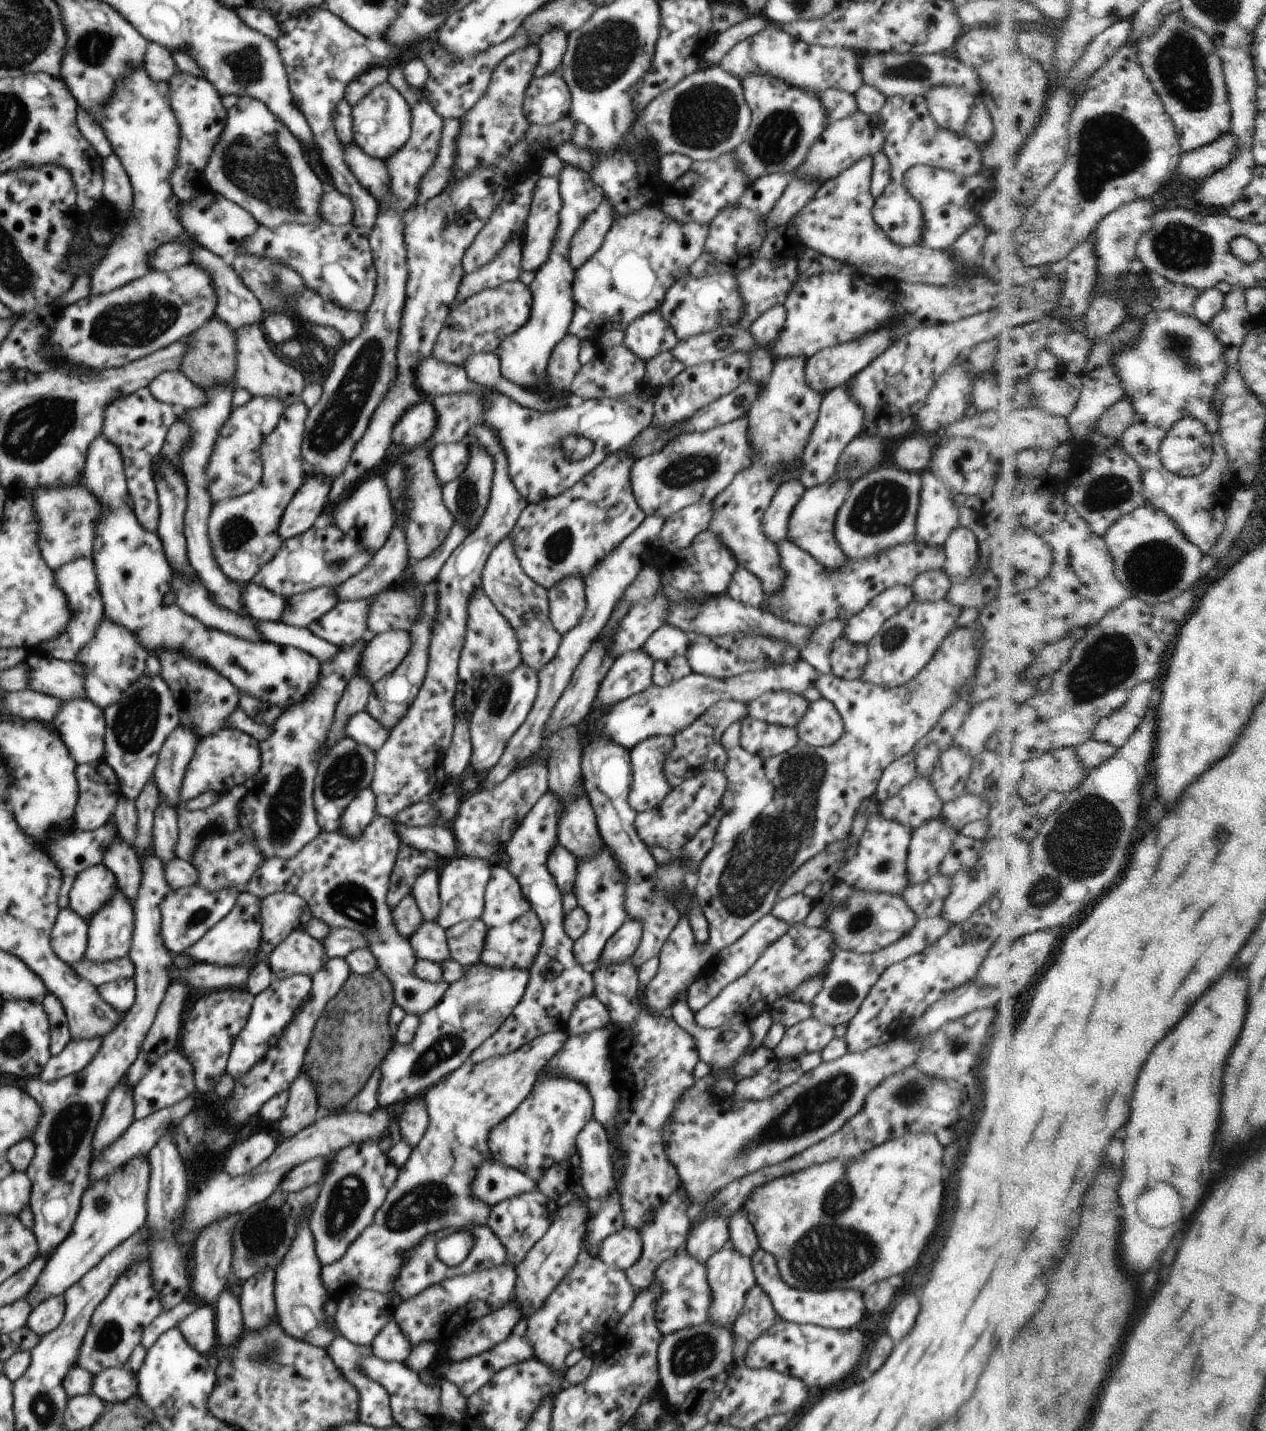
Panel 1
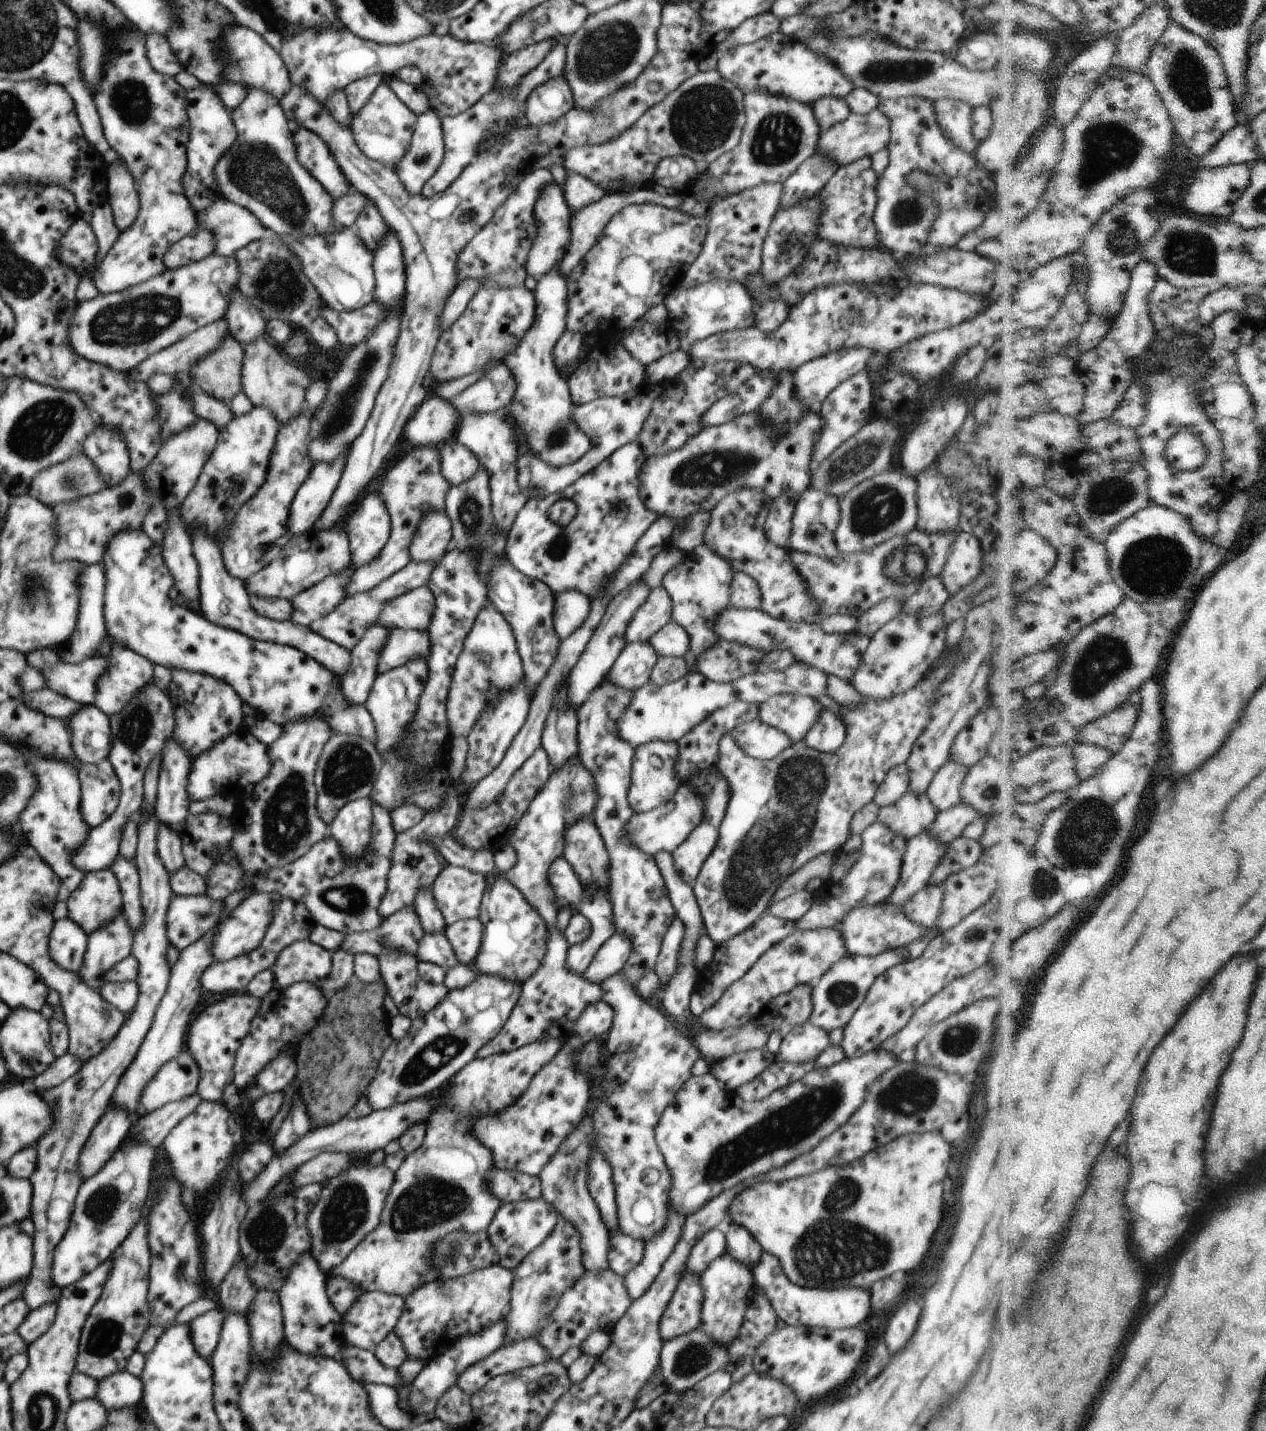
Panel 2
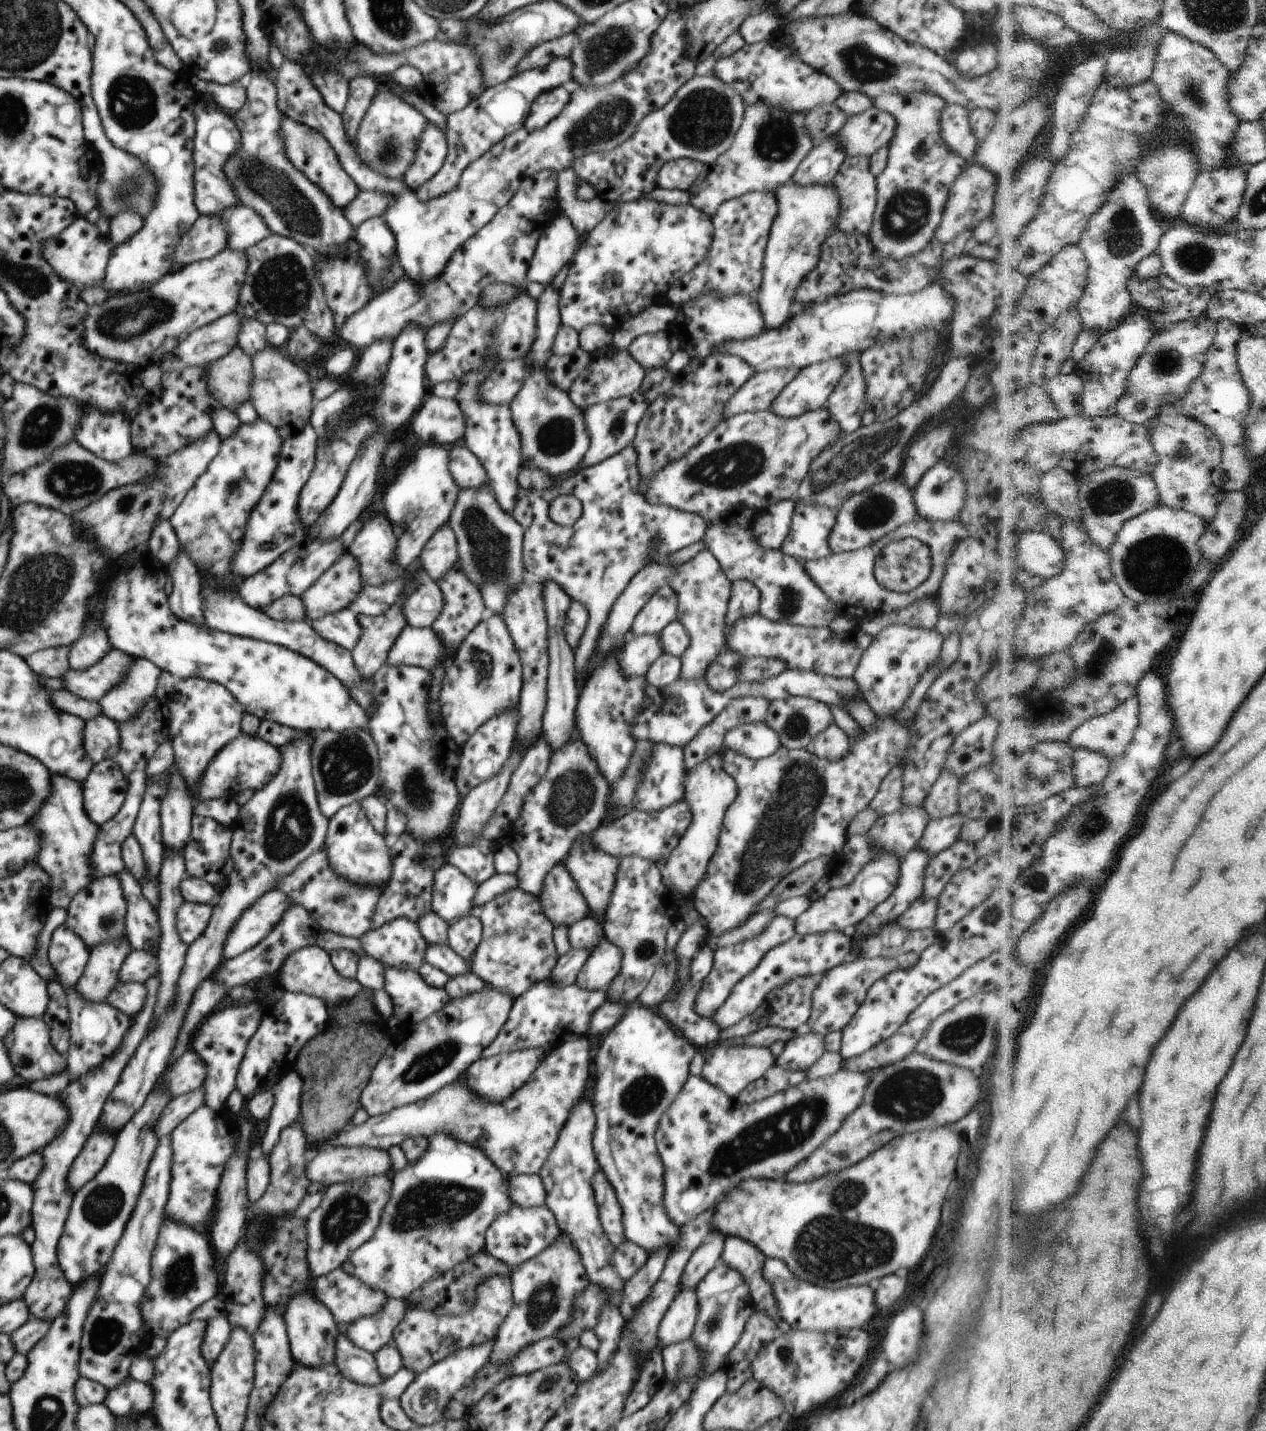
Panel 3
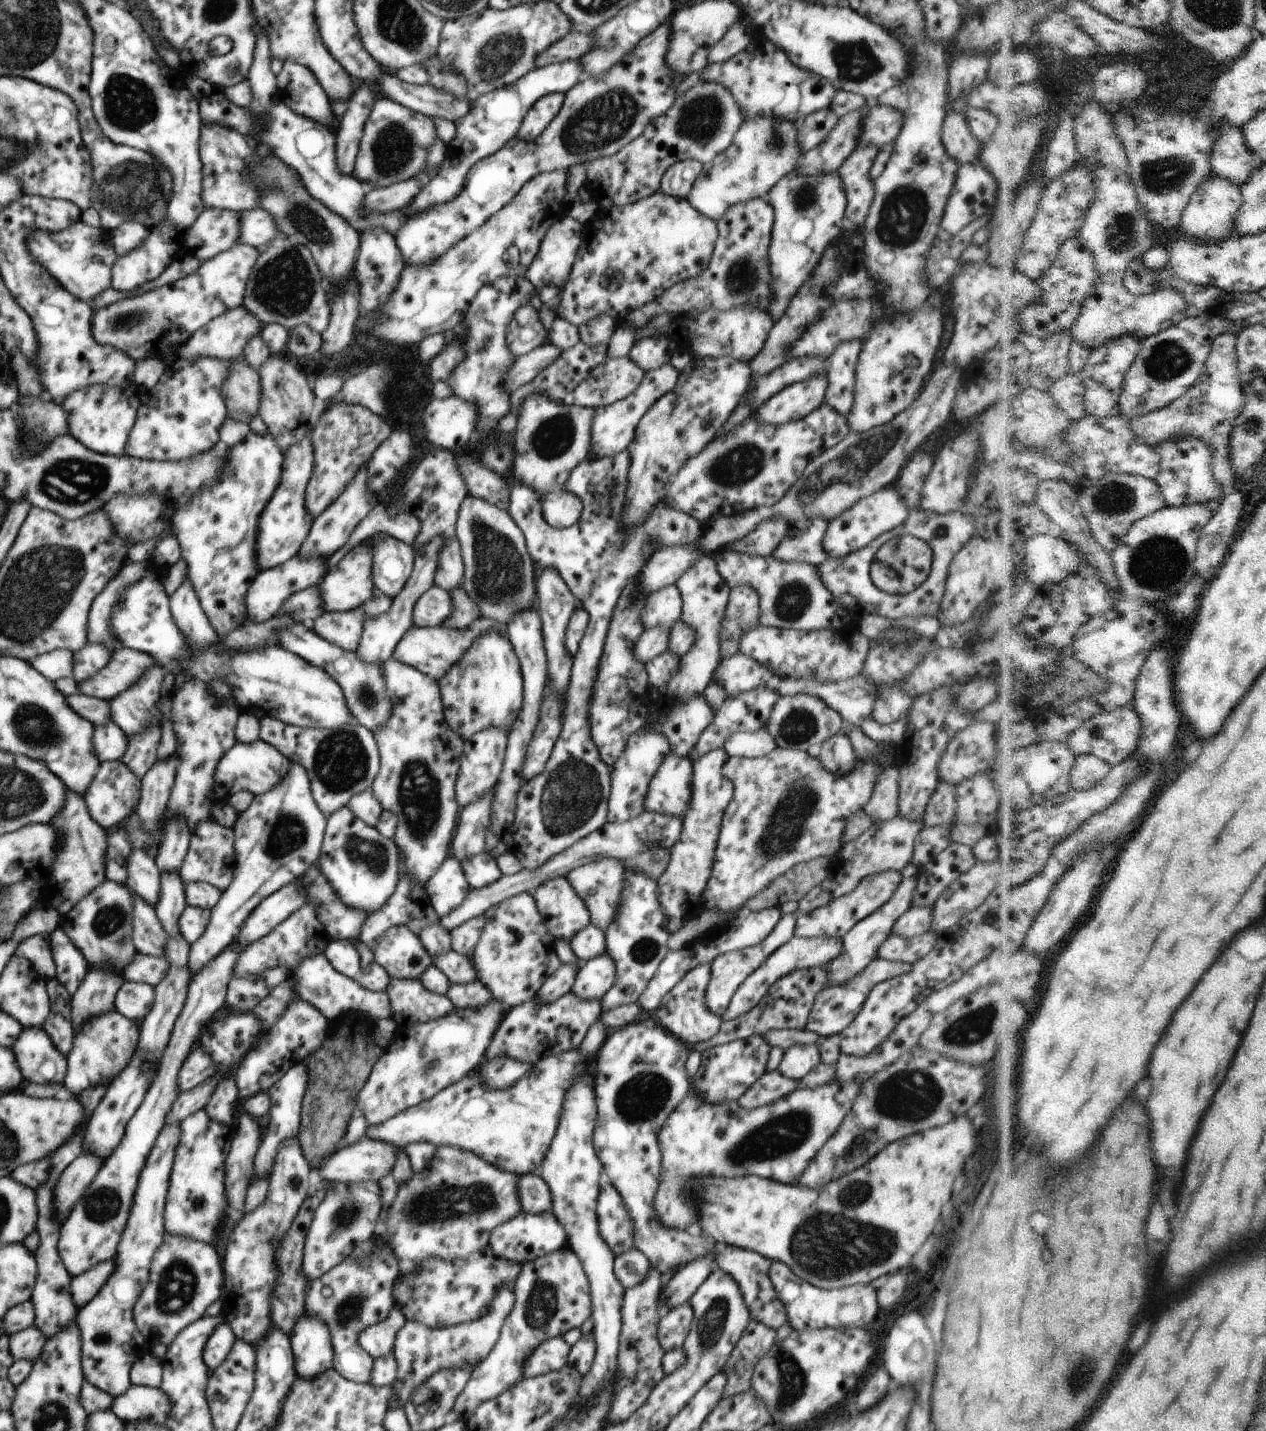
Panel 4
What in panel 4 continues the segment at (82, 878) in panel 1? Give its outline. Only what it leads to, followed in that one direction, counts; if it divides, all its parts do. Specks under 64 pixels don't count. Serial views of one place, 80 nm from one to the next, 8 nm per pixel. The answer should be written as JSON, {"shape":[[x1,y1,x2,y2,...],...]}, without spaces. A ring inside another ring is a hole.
{"shape":[[106,879,97,886,86,898,80,899,70,912,60,919,60,928,72,939,74,946,84,955,90,967,100,967,107,964,107,970,115,967,122,975,125,968,131,963,137,952,133,943,133,904,134,897,128,887,123,884]]}

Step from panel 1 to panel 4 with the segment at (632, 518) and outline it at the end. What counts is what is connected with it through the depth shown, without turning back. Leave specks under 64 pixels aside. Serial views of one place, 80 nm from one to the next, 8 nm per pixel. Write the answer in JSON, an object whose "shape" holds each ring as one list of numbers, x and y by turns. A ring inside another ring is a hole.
{"shape":[[623,450,609,457,584,460,576,466,570,473,570,478,565,485,572,494,580,497,583,502,583,511,579,521,565,529,552,528,544,520,538,493,518,483,510,489,507,511,524,535,528,554,535,566,535,582,540,569,556,569,572,594,582,602,581,608,589,614,588,626,579,642,578,652,573,658,574,668,572,668,567,693,565,694,560,734,542,772,539,772,528,782,524,782,517,794,515,819,508,834,509,850,523,864,524,868,540,868,550,857,562,853,564,849,588,836,591,832,602,828,607,822,611,770,601,759,598,747,592,740,588,710,591,707,593,688,614,607,622,589,628,581,640,574,644,563,653,555,654,551,667,546,692,544,702,536,705,529,705,525,694,517,685,512,680,512,678,509,668,508,664,502,660,502,638,527,624,527,623,508,627,505,625,492,629,464,630,453]]}

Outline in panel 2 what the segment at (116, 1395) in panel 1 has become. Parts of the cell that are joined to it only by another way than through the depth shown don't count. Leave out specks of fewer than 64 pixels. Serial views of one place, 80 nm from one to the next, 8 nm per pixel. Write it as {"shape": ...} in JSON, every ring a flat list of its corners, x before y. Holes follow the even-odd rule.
{"shape":[[120,1371,98,1381,96,1398,107,1411,117,1411,142,1404,143,1382,128,1371]]}

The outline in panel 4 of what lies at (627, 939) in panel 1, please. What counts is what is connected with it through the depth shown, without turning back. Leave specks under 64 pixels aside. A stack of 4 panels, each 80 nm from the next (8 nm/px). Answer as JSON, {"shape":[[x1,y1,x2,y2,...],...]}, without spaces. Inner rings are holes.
{"shape":[[604,952,582,964,575,976,571,993,584,1001,600,999,614,984,615,962]]}

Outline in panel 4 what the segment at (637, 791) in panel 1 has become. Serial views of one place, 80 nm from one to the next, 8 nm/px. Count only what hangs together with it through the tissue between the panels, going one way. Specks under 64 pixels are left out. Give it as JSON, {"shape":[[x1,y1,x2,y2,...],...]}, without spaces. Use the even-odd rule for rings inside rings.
{"shape":[[668,753,650,781,645,810,684,818,691,805,692,777,692,760]]}

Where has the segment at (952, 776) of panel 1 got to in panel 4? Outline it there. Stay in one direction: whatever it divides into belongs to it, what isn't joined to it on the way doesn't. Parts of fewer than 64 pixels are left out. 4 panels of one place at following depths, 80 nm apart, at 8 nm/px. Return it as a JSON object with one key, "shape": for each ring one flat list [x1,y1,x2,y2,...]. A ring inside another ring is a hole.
{"shape":[[940,782,932,794,923,814,924,827,949,826,955,822,957,803,955,802,955,786]]}

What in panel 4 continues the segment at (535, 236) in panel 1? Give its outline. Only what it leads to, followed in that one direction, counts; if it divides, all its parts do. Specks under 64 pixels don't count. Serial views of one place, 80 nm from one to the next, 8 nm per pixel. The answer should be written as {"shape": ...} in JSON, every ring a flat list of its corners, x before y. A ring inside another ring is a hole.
{"shape":[[570,216,562,217,548,229,546,236,541,240,536,258,525,272,525,277,535,286,536,290,545,286,558,286,562,292,576,260,577,252,584,242,584,235,585,226]]}

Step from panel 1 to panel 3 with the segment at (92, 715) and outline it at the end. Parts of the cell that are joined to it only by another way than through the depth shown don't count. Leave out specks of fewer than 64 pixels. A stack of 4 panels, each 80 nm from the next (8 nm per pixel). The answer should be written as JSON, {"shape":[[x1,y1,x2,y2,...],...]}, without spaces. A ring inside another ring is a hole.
{"shape":[[102,714,85,721,83,747,95,762,114,760,121,747,119,724]]}

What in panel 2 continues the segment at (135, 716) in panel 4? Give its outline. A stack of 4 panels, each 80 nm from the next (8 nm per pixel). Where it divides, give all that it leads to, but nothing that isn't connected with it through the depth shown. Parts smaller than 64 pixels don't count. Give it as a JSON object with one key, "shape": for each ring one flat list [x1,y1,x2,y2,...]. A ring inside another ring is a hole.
{"shape":[[114,640,104,641,97,656,104,656,105,659,108,659,109,667,107,673,100,677,97,682,97,693,93,705,98,707,106,716,111,717,121,713,135,694,138,694,146,685,153,683,152,668,154,666,146,658,138,656,136,652,126,650,126,647,122,648]]}

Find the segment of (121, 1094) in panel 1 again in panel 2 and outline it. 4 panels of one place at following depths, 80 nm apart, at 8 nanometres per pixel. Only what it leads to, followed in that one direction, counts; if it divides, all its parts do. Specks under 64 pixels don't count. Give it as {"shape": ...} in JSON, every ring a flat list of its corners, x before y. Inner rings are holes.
{"shape":[[111,1102,80,1153,77,1169,83,1179,94,1176,112,1158,133,1124,132,1116]]}

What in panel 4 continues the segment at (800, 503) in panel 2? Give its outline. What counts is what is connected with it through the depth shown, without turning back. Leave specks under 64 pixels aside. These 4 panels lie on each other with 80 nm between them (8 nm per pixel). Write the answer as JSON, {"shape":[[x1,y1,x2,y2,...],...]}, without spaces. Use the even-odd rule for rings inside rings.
{"shape":[[802,517,788,524,784,540,774,549,772,557,779,561,800,561,818,566,827,559,823,538,828,521,820,517]]}

